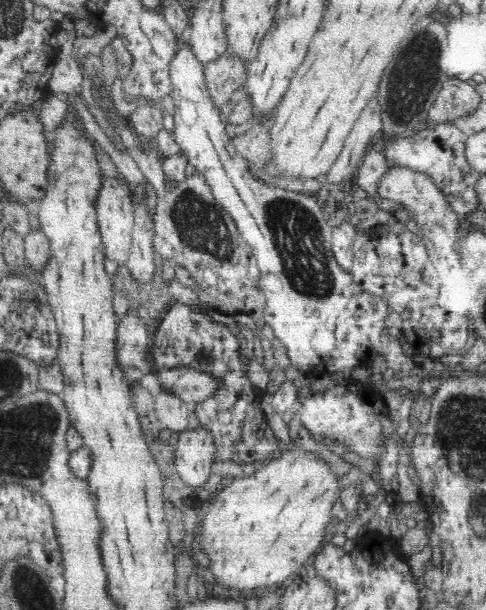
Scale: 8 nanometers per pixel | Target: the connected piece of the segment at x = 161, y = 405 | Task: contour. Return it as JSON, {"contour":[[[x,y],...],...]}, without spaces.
{"contour":[[[166,390],[154,395],[155,414],[160,428],[177,434],[186,431],[190,427],[188,425],[188,416],[192,413],[192,406],[182,401],[177,395],[166,392]]]}

